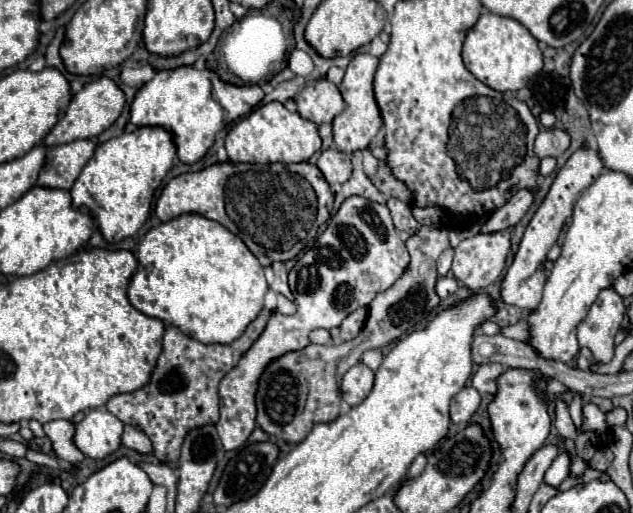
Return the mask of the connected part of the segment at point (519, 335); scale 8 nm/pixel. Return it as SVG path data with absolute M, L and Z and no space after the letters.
M519 321L519 323L511 325L511 327L502 327L501 333L505 335L505 337L511 337L511 339L515 339L515 341L527 341L527 337L529 337L525 321Z

